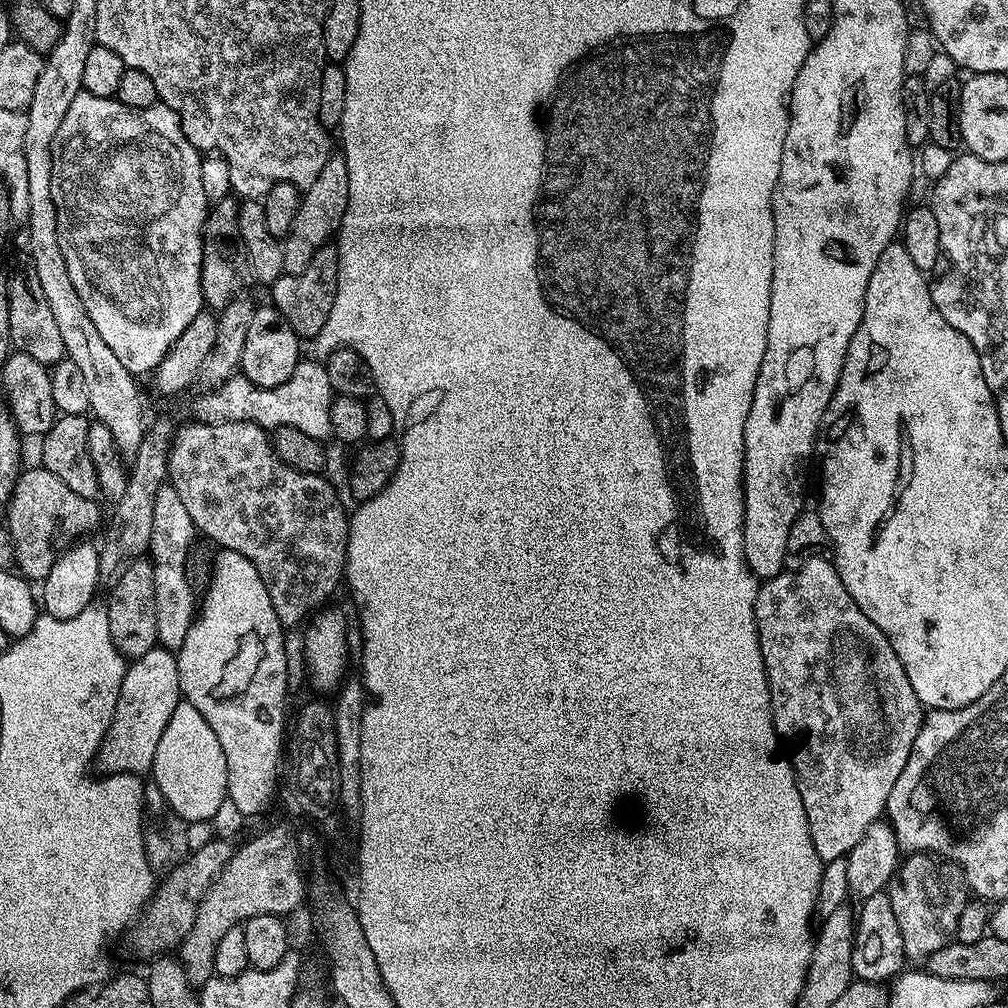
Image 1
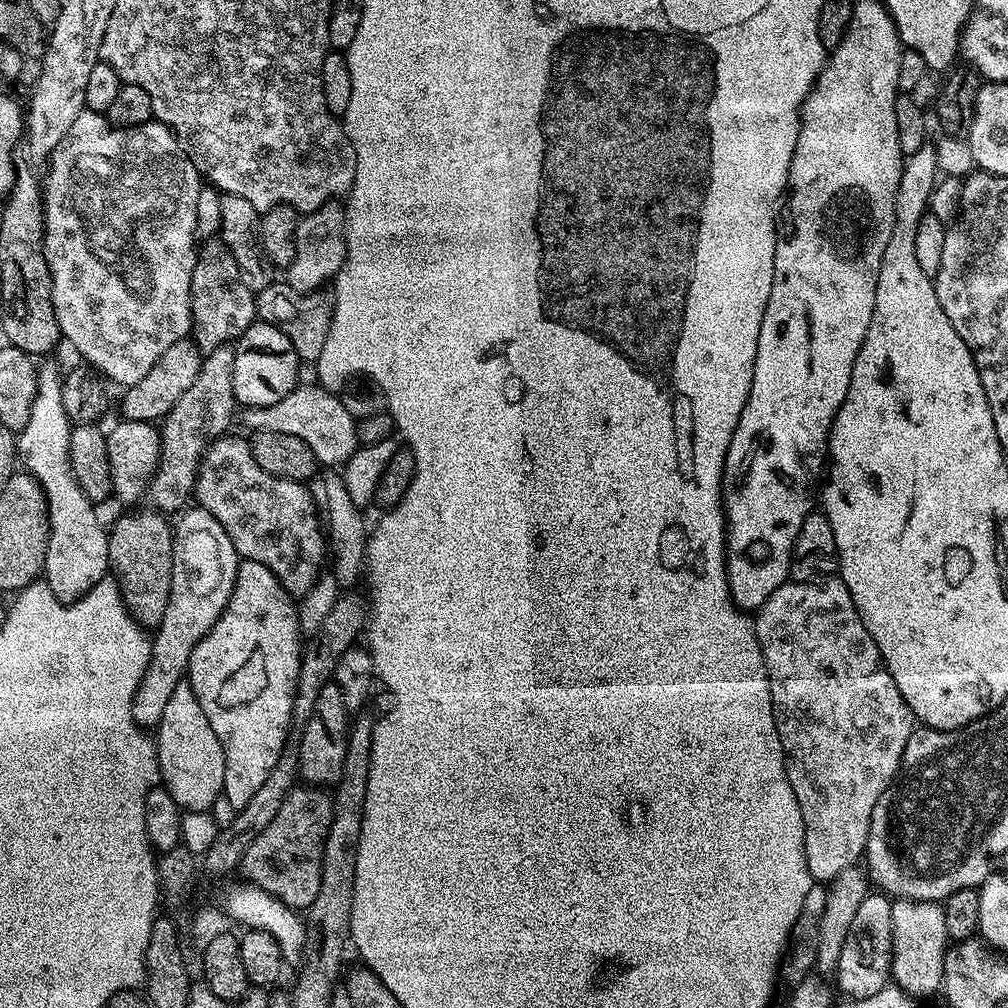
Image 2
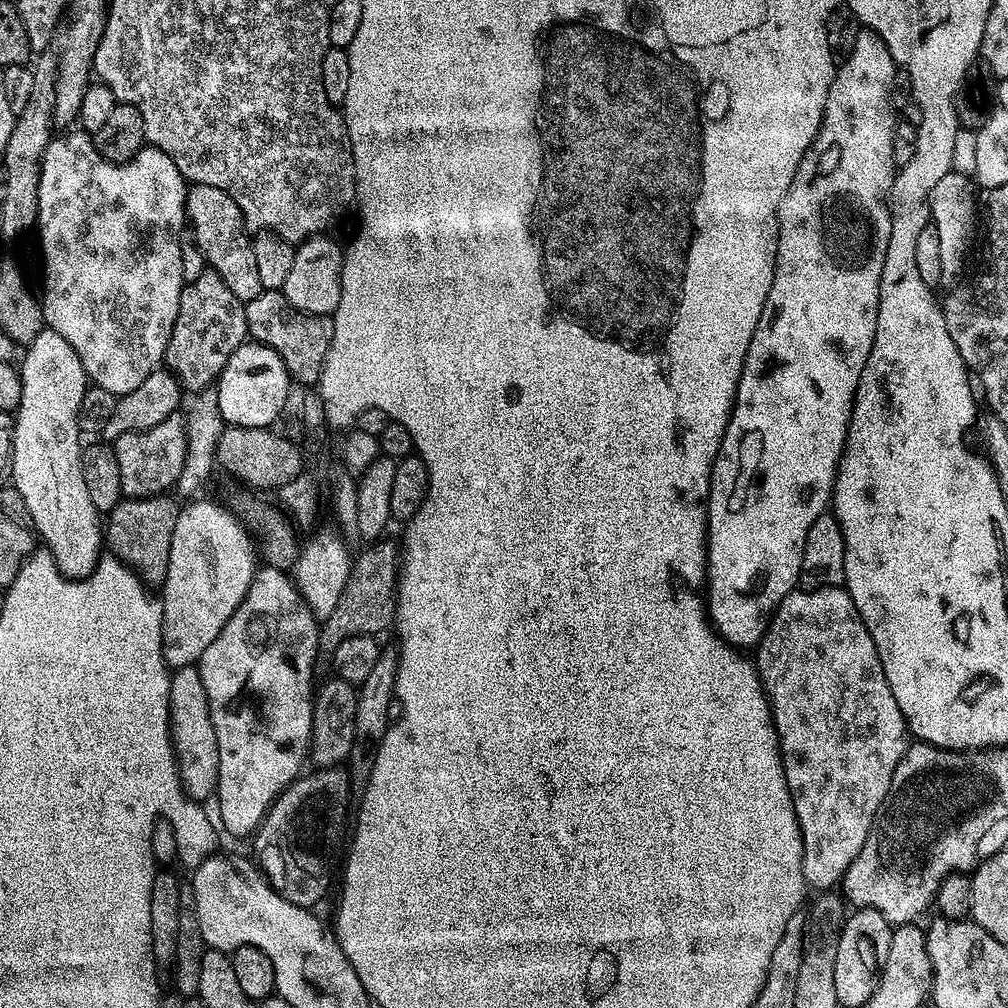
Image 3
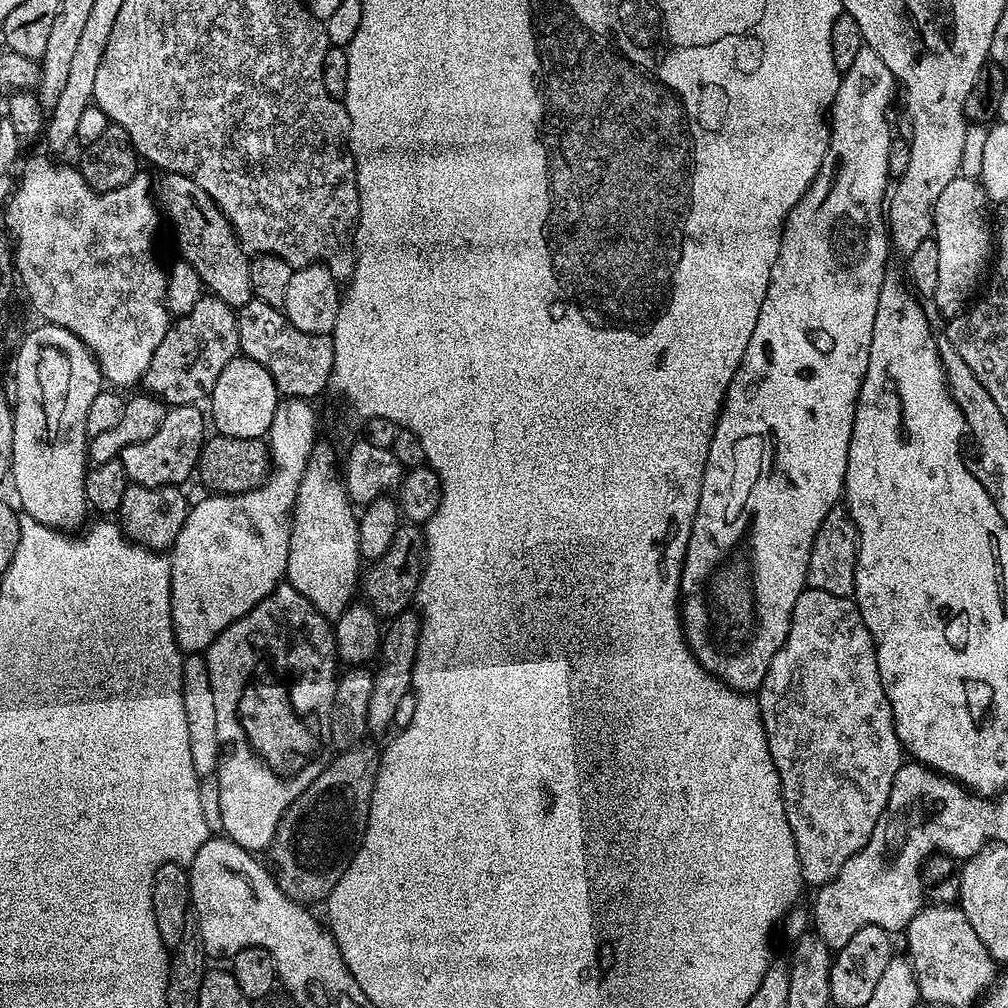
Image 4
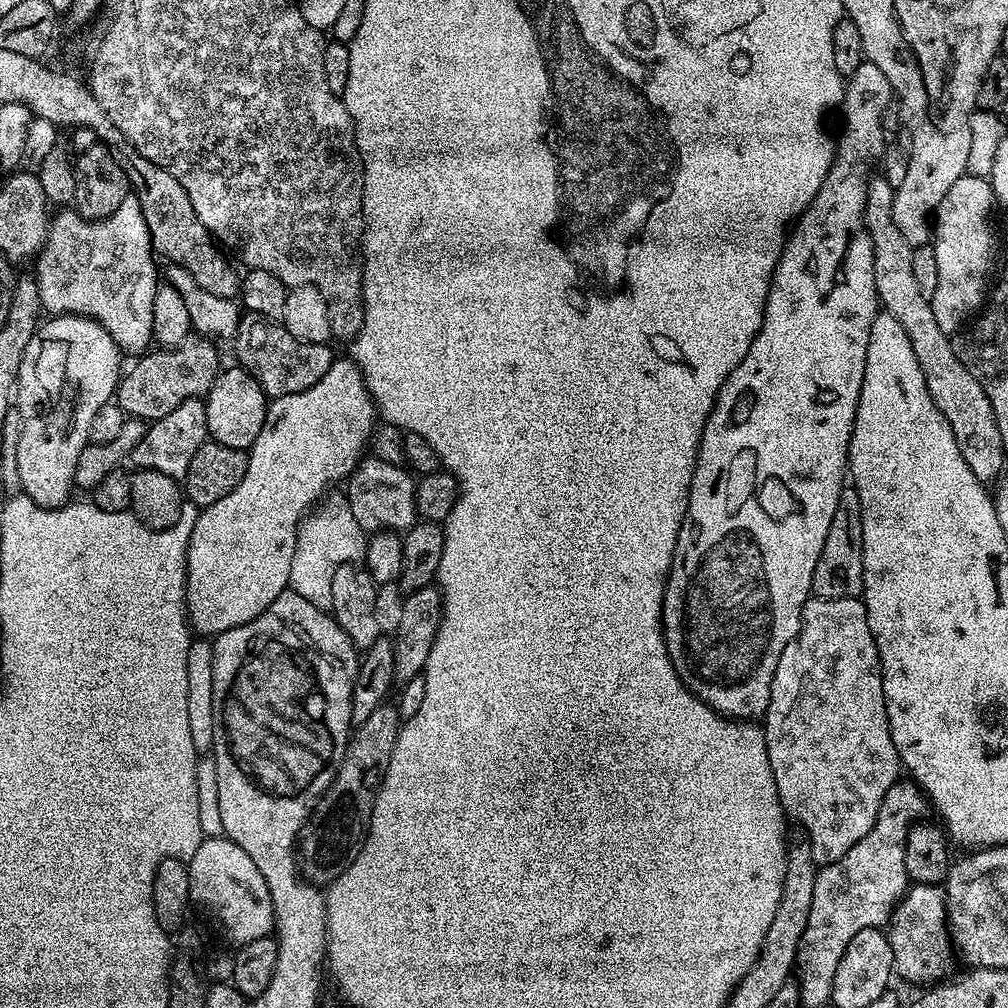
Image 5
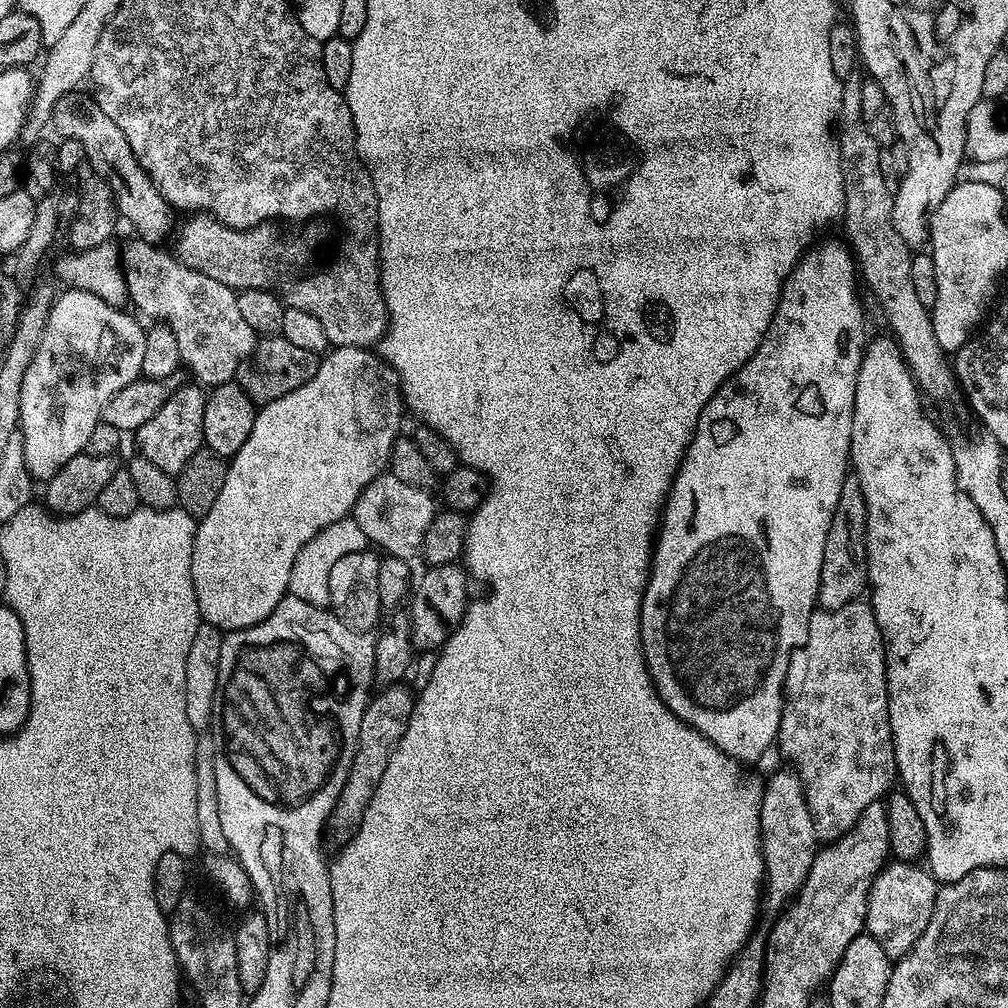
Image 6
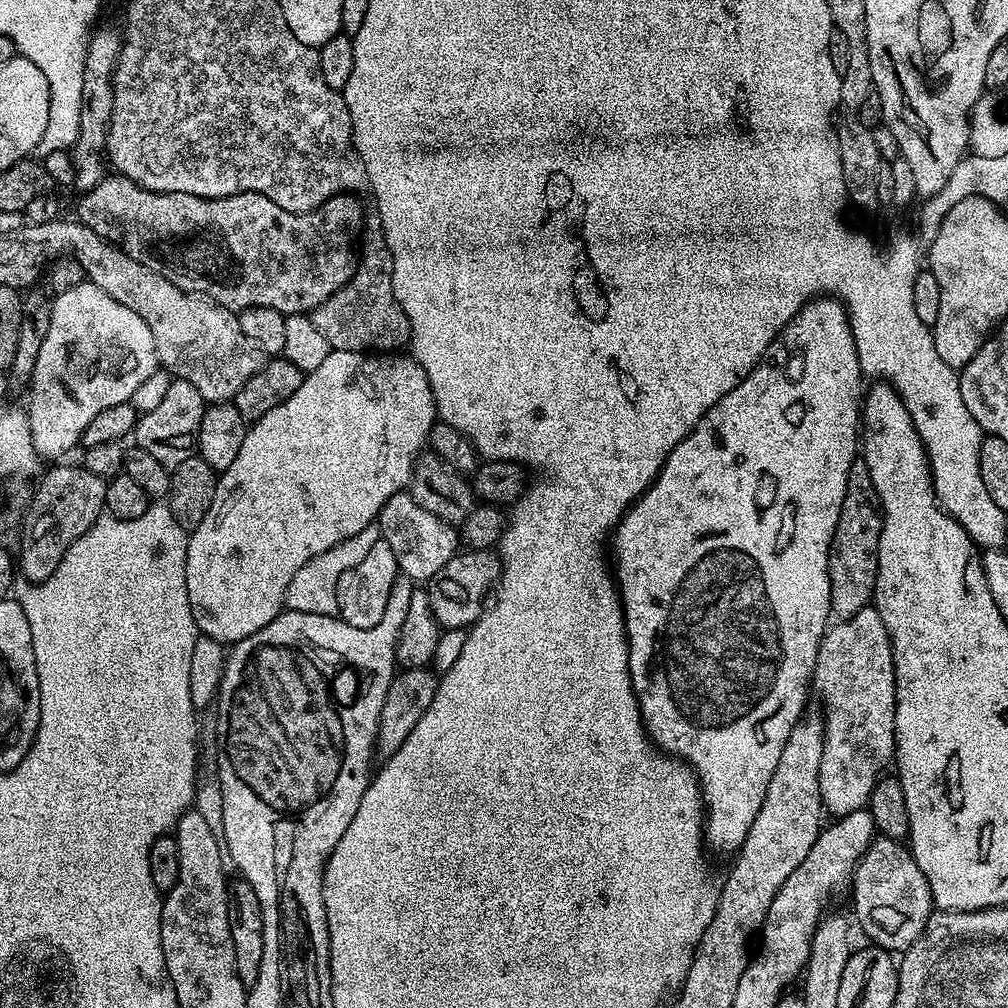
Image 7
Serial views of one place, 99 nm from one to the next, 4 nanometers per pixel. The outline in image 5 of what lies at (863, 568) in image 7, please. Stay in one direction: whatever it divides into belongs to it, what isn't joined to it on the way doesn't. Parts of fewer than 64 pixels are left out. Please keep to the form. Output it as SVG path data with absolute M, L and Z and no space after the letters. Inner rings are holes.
M845 486L840 491L838 510L834 510L834 519L830 521L830 530L826 530L826 542L822 542L822 554L818 554L818 566L814 566L812 596L817 600L859 597L863 590L860 499L855 488Z

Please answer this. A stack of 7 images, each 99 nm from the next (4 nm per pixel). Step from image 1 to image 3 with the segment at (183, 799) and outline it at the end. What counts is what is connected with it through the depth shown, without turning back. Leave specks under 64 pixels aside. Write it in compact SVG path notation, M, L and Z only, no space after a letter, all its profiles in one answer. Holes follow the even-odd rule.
M197 665L180 667L171 678L171 726L172 742L180 767L181 784L184 791L197 802L203 802L215 793L218 778L218 740L210 718L209 700L202 684Z

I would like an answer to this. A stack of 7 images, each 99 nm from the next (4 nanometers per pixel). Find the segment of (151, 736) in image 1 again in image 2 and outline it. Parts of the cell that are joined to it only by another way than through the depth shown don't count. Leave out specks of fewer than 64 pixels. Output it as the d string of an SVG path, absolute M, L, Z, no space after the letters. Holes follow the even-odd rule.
M192 506L179 516L172 533L172 577L166 614L162 614L162 622L154 629L150 662L132 703L134 718L145 730L157 727L170 694L185 679L194 646L206 638L222 610L226 610L242 559L234 550L230 534L222 530L222 522L205 508Z

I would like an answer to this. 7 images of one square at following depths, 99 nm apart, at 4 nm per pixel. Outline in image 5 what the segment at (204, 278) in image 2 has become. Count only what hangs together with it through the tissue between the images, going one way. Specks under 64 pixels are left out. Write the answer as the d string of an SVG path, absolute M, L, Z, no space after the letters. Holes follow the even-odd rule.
M187 338L174 348L149 351L137 359L140 361L129 372L127 369L121 375L120 382L116 385L114 403L124 411L125 417L151 422L158 418L166 418L166 414L170 414L170 410L182 406L182 402L207 397L210 386L222 371L222 363L220 364L220 356L216 353L216 348L212 345L215 343L211 339L195 339Z

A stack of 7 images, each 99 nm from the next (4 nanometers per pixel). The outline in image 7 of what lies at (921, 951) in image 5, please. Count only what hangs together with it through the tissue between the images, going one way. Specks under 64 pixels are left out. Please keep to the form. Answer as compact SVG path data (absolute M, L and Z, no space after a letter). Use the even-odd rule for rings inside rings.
M877 835L852 876L852 908L860 928L877 948L903 954L922 934L934 911L934 897L920 869L920 863L901 841Z

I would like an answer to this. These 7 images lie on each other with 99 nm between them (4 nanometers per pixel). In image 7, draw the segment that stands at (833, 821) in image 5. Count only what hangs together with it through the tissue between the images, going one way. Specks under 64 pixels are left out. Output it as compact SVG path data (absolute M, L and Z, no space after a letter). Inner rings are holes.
M874 606L858 610L848 620L833 623L825 632L812 675L811 691L820 695L824 703L824 745L822 766L818 766L818 786L829 817L839 818L867 805L874 786L885 775L884 768L893 763L896 755L894 714L896 713L896 679L894 678L894 654L890 634L882 626L882 618Z

